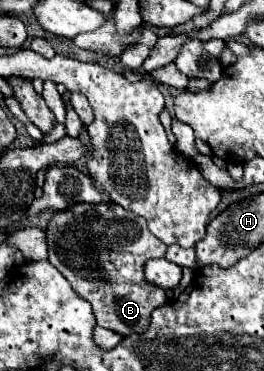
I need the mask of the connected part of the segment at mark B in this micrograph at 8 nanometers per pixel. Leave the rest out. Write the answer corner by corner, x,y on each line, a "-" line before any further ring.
77,203
65,211
57,211
47,225
47,243
49,243
49,261
59,269
59,273
71,283
73,291
91,303
97,325
111,329
123,337
131,333
143,333
151,323
153,309
167,303
165,289
151,285
143,277
143,265
147,259
163,257
165,243
161,243
147,227
147,221
121,205
113,203

